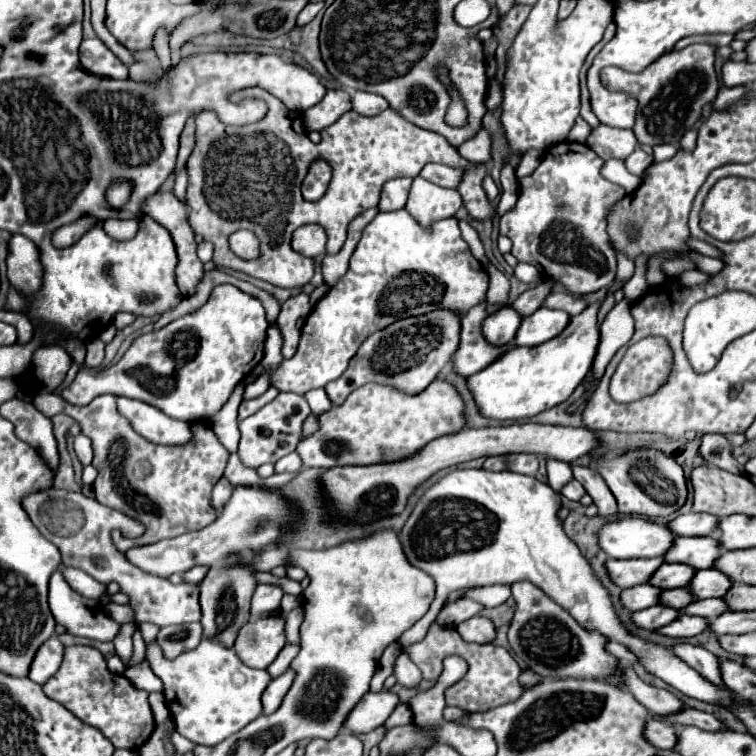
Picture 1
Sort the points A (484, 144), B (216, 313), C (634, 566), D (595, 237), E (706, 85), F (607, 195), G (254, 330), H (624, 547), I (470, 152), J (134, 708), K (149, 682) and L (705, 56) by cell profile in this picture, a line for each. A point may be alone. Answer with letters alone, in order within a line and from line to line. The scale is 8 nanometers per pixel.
A I
B G
C
D F
E L
H
J
K

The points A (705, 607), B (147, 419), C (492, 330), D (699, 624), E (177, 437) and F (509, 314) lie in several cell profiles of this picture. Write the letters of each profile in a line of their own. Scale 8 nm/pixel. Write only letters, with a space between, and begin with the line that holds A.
A
B E
C F
D

